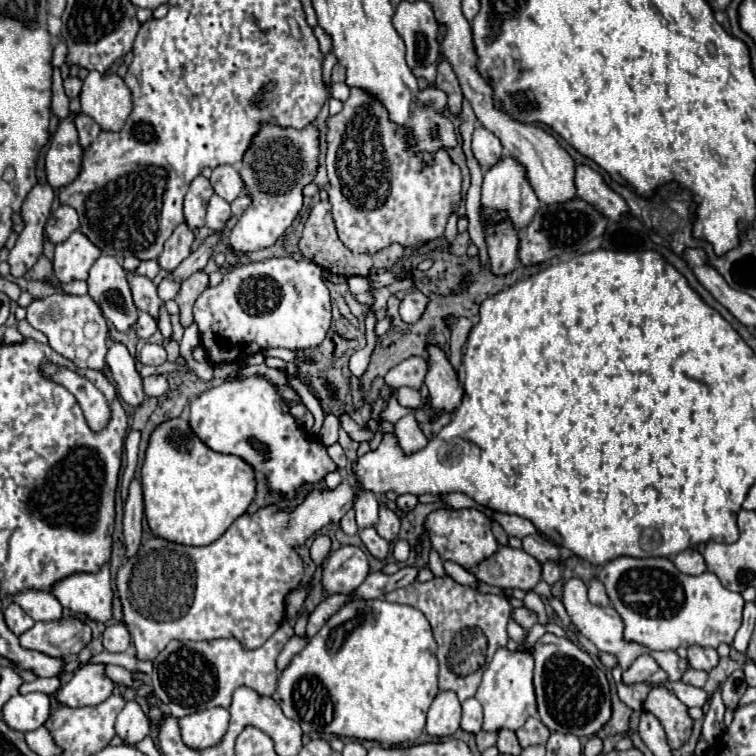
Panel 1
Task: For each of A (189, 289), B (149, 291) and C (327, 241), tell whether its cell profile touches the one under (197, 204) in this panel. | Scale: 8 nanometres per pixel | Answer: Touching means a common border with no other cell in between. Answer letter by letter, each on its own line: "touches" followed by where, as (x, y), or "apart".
A: apart
B: apart
C: apart

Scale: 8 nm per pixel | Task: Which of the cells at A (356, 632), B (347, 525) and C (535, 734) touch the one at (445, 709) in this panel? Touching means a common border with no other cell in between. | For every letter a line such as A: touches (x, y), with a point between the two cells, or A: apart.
A: touches (432, 701)
B: apart
C: apart

